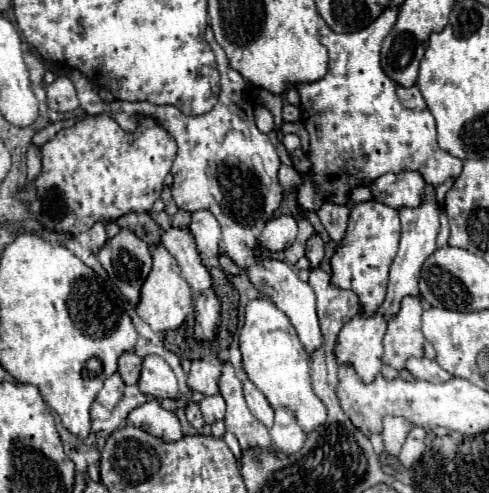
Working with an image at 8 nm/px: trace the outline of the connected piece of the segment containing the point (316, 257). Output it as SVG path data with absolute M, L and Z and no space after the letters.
M312 234L310 240L308 240L308 246L306 246L306 258L310 260L312 268L316 268L320 264L320 260L324 258L324 242L320 238L320 234Z

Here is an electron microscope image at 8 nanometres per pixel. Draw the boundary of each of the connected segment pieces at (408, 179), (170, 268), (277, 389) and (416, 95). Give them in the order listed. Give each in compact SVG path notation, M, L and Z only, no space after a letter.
M400 172L384 174L370 184L370 192L376 202L382 202L390 208L418 206L424 196L424 180L418 172Z
M154 246L152 248L152 272L148 274L142 292L140 292L140 302L136 306L138 316L150 324L154 332L164 332L164 330L176 330L186 316L192 310L192 294L186 284L186 280L180 276L180 268L174 260L174 256L164 248L164 246Z
M256 298L246 306L246 322L240 332L240 352L248 378L260 388L272 408L288 408L296 416L300 428L306 434L314 432L326 422L326 408L312 390L310 380L310 356L304 352L296 330L292 328L288 316L278 310L272 300Z
M398 84L396 92L398 92L400 102L402 102L406 108L412 108L412 110L424 110L424 108L426 108L426 102L424 102L424 98L422 98L422 94L420 94L418 86L404 88L404 86L400 86L400 84Z

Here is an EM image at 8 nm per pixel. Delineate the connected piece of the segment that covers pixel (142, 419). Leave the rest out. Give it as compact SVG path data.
M150 400L134 408L128 416L128 422L138 428L144 428L148 434L164 442L176 442L184 436L178 416L170 410L164 410L158 400Z

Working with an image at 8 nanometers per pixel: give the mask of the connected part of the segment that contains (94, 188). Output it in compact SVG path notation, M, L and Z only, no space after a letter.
M108 114L88 116L70 128L62 128L42 146L42 172L32 184L18 190L16 198L28 206L46 230L80 234L96 222L114 222L128 212L152 210L154 200L160 198L164 176L170 172L174 158L176 142L154 118L140 118L138 128L134 132L126 132Z

